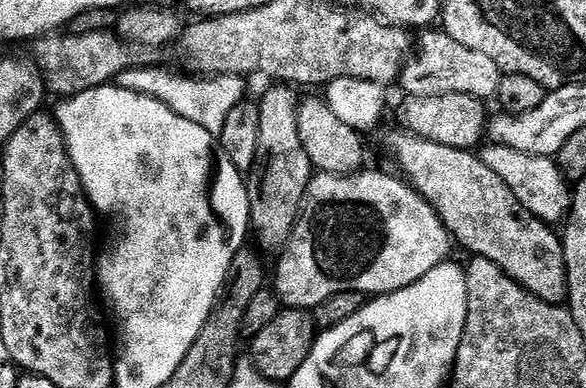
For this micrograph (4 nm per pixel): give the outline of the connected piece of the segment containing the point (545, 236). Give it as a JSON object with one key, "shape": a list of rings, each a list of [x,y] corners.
{"shape":[[[398,132],[387,138],[387,150],[395,157],[395,162],[400,166],[402,177],[425,199],[439,214],[439,218],[445,224],[445,228],[456,243],[459,242],[468,250],[468,255],[485,260],[493,260],[505,276],[509,276],[517,284],[521,284],[533,296],[537,296],[546,302],[563,304],[567,302],[567,265],[565,264],[565,252],[563,240],[558,233],[555,234],[548,223],[542,222],[525,204],[513,196],[509,184],[493,172],[483,163],[478,153],[462,150],[461,148],[449,148],[445,144],[433,144],[424,138],[418,138],[416,134]]]}

